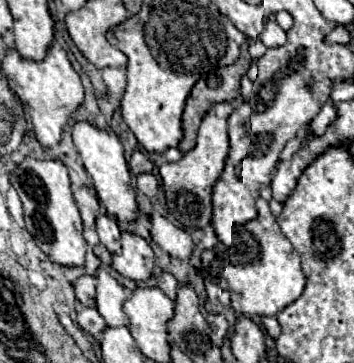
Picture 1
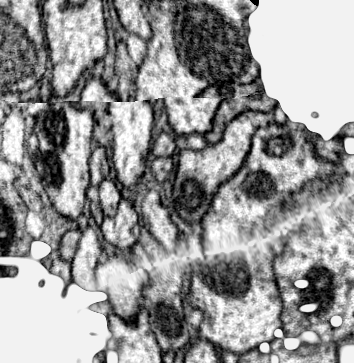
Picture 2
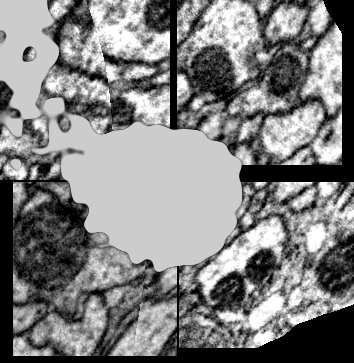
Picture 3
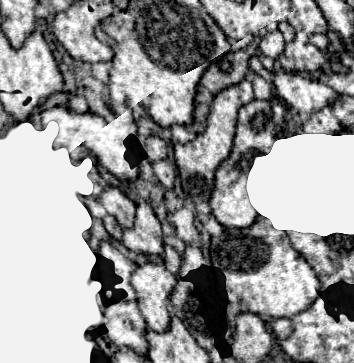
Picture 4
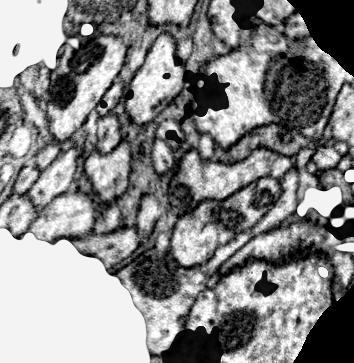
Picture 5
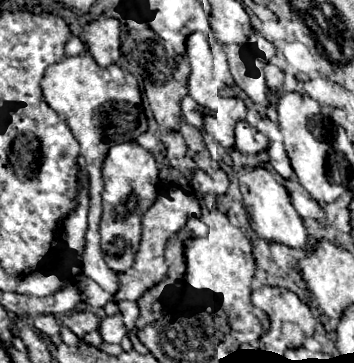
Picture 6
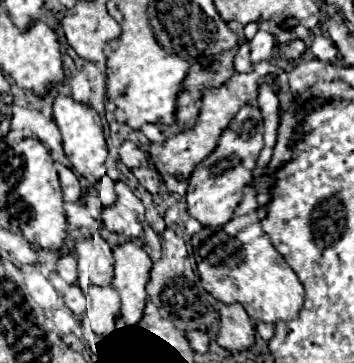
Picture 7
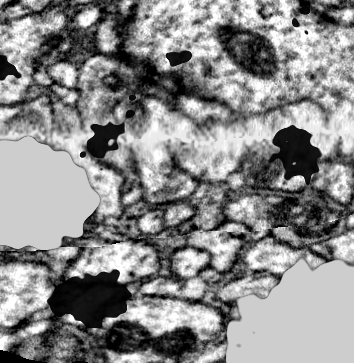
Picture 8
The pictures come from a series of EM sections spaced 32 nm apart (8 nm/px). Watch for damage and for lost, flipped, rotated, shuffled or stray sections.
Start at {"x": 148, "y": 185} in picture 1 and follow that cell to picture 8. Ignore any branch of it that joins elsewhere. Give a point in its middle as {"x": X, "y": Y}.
{"x": 175, "y": 216}

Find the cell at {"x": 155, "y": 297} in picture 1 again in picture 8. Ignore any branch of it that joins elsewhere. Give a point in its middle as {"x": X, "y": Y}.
{"x": 270, "y": 255}

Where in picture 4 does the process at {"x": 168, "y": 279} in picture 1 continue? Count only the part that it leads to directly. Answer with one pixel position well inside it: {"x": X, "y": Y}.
{"x": 171, "y": 260}

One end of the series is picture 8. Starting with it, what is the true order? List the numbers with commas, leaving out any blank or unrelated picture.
8, 7, 6, 5, 4, 3, 2, 1

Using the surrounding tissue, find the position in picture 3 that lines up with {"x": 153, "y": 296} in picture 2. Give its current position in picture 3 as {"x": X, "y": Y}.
{"x": 283, "y": 95}

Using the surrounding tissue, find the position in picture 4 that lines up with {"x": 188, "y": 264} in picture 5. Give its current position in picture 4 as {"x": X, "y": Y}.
{"x": 249, "y": 222}

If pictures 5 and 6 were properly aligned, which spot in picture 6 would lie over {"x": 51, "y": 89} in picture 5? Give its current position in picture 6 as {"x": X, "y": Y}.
{"x": 328, "y": 119}

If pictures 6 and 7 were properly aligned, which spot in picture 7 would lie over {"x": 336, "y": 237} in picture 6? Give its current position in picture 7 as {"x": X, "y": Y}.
{"x": 29, "y": 103}

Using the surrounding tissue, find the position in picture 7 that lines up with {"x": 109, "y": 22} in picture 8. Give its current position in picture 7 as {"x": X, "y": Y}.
{"x": 320, "y": 73}

